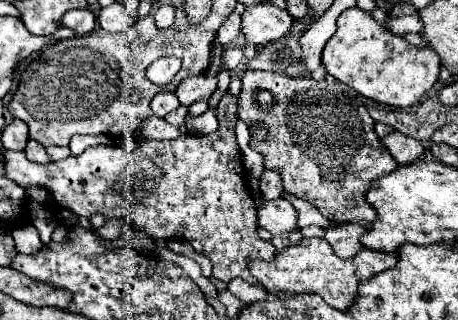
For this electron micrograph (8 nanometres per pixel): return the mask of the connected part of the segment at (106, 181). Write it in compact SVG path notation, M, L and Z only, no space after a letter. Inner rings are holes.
M225 94L217 106L219 130L207 136L181 134L177 140L133 140L133 146L101 146L87 148L81 156L69 156L61 162L49 162L47 166L35 164L25 158L25 152L5 152L5 170L7 178L13 182L31 188L37 186L45 190L53 204L59 208L69 208L77 216L89 218L95 212L105 214L107 218L131 218L135 228L147 232L153 238L181 238L189 242L197 252L203 252L213 262L213 278L221 282L231 282L233 278L243 278L249 284L257 284L257 280L249 272L249 260L265 260L271 262L275 256L275 248L271 242L263 242L255 230L255 202L247 192L247 176L243 168L241 150L235 140L235 116L237 116L237 98ZM163 146L171 146L163 156ZM163 204L173 212L163 212ZM229 204L229 212L221 212Z

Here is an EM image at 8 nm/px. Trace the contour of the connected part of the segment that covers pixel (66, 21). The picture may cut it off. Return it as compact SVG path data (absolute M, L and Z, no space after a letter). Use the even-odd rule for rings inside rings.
M69 10L61 22L77 36L85 36L95 30L95 16L89 10Z

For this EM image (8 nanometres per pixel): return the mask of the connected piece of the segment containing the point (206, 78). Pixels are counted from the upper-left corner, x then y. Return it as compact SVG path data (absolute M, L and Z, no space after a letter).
M201 74L201 76L183 78L179 82L175 94L183 106L189 106L189 104L199 102L199 100L209 100L213 96L215 88L217 88L217 76Z

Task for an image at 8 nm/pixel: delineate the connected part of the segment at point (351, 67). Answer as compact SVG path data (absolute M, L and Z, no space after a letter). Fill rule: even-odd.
M349 8L337 18L337 32L325 44L321 62L325 70L339 82L351 86L361 96L387 106L407 108L415 104L439 76L439 56L431 48L417 48L407 44L373 20L361 8Z

